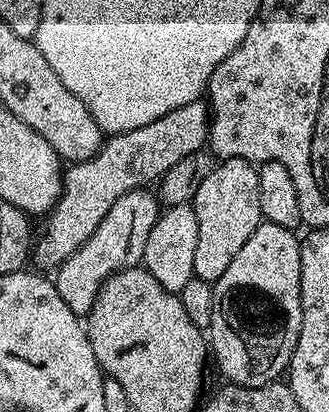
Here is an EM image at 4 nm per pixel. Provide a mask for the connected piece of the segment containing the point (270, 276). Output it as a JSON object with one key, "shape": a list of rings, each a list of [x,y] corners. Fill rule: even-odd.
{"shape":[[[261,221],[257,229],[253,229],[253,237],[245,241],[237,257],[229,264],[229,269],[221,273],[221,277],[213,285],[213,321],[209,328],[209,351],[213,363],[219,366],[228,384],[236,387],[260,387],[266,383],[274,383],[279,375],[288,370],[293,357],[293,349],[297,345],[299,330],[303,324],[301,309],[301,239],[296,232],[281,229],[281,225],[273,225]]]}

